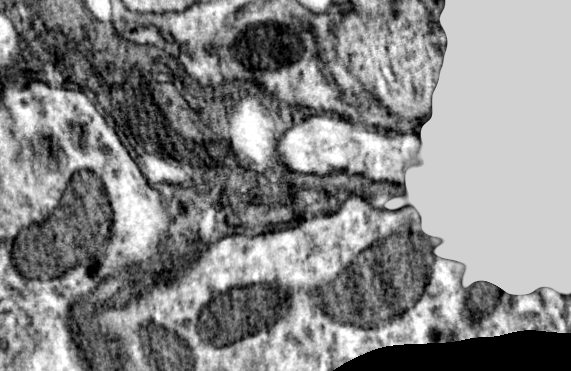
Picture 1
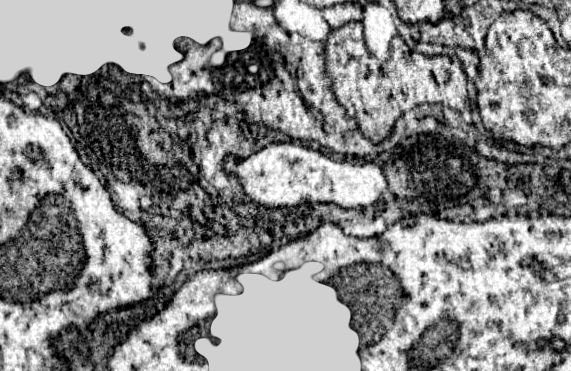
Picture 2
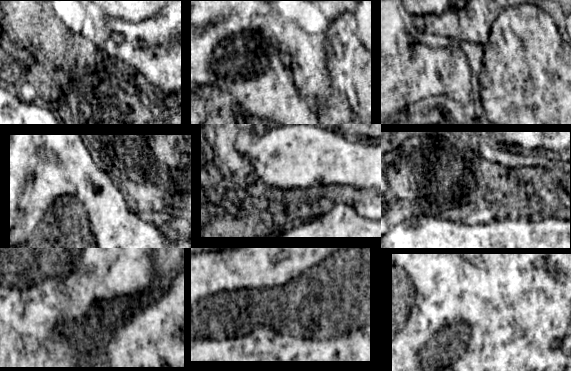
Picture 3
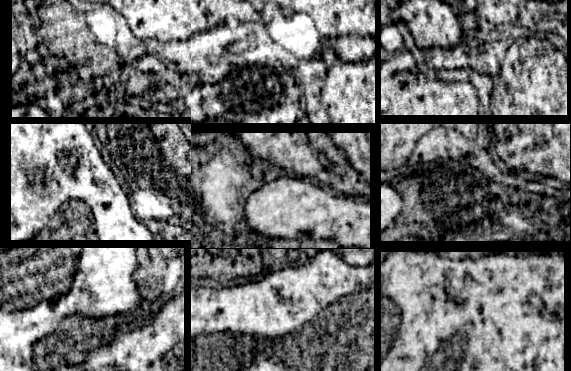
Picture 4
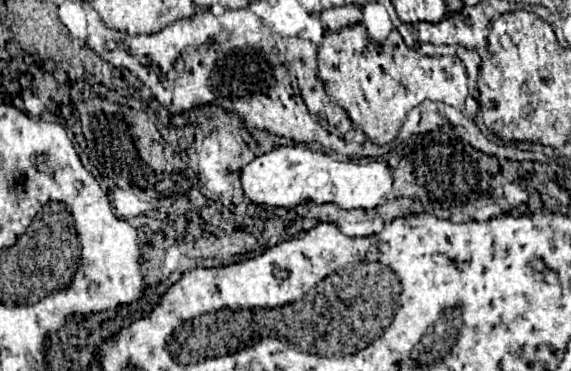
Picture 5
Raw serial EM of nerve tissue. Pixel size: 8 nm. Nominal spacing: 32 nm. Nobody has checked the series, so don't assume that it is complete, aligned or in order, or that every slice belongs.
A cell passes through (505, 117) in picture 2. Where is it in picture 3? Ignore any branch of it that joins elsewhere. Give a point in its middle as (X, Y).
(530, 81)

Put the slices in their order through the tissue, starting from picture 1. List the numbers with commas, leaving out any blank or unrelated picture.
1, 4, 5, 2, 3

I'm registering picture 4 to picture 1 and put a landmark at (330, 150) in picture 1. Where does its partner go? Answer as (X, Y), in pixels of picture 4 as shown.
(298, 215)

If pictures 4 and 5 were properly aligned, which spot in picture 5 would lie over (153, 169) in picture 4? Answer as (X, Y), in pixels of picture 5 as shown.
(131, 168)

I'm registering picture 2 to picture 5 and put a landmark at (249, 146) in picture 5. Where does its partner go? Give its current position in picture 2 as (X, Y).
(249, 142)

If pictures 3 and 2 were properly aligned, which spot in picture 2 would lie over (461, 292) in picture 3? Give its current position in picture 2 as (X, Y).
(447, 292)

